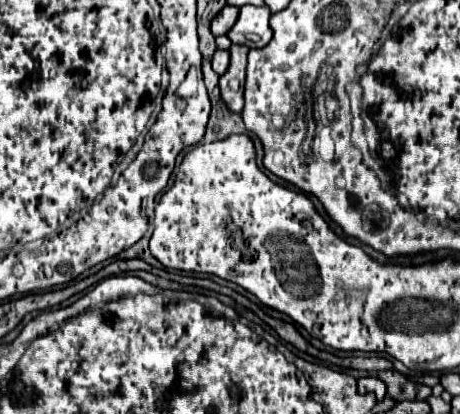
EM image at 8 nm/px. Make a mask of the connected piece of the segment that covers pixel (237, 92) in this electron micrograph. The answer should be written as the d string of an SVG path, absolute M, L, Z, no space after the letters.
M231 45L231 65L225 75L219 79L221 97L229 105L231 111L241 113L243 109L243 83L245 83L245 67L247 67L247 53L249 47Z

